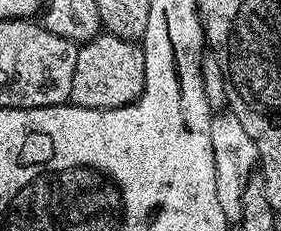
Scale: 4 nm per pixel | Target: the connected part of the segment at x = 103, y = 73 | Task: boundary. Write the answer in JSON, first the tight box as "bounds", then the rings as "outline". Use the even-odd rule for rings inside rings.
{"bounds":[70,32,146,109],"outline":[[[103,32],[92,40],[78,45],[76,71],[72,75],[70,101],[80,107],[115,109],[130,105],[146,86],[144,51],[136,41],[125,41]]]}

